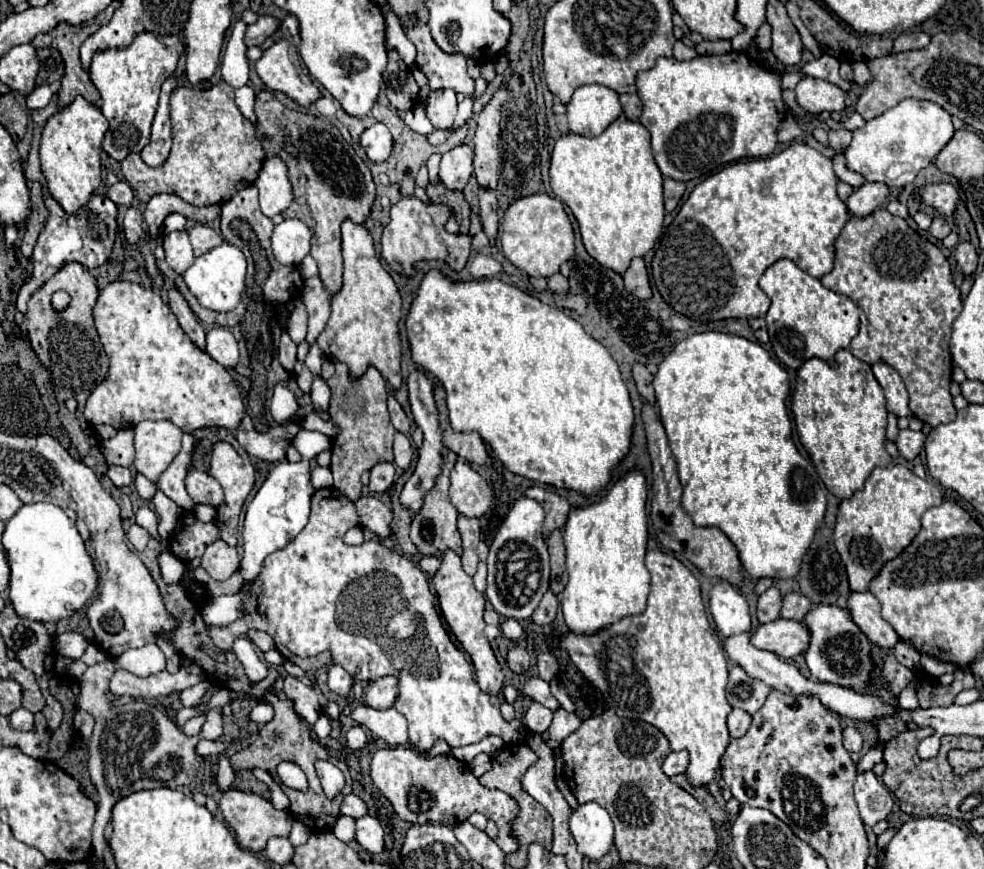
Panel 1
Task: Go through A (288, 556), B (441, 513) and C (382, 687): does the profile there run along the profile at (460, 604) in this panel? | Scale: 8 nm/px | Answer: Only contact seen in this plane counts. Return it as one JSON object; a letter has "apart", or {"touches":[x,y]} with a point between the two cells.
{"A":{"touches":[457,642]},"B":{"touches":[452,549]},"C":"apart"}

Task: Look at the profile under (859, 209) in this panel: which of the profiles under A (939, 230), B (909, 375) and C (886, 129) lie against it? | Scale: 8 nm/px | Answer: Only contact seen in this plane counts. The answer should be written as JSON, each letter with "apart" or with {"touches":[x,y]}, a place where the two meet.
{"A":"apart","B":{"touches":[868,214]},"C":{"touches":[879,182]}}

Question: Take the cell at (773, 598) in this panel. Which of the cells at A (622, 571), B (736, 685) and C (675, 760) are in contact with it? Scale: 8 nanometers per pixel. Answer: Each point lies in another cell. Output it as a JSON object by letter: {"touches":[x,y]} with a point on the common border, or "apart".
{"A":"apart","B":"apart","C":"apart"}

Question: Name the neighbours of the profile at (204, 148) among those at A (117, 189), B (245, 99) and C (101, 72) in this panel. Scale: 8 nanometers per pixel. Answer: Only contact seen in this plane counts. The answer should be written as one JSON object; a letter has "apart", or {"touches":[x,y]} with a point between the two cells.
{"A":{"touches":[129,185]},"B":{"touches":[240,110]},"C":{"touches":[130,154]}}

